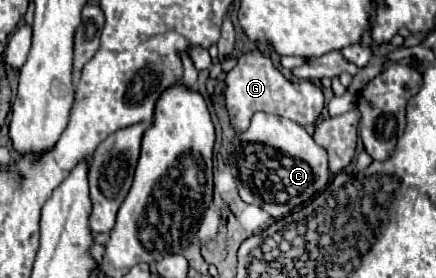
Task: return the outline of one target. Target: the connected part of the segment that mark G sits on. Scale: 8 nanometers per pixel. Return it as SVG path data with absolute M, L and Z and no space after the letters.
M253 49L243 53L237 65L225 77L225 107L231 119L231 127L235 129L235 133L241 133L245 131L245 127L249 127L249 119L257 111L281 113L283 117L303 127L315 125L317 119L321 117L321 107L325 107L325 103L323 103L321 87L317 87L311 81L293 83L285 79L283 73L267 55L263 55L259 49Z

